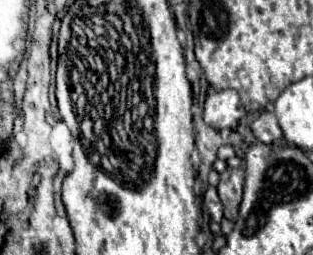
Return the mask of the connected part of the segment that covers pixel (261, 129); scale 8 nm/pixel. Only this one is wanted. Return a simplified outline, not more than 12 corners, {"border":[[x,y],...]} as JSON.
{"border":[[261,111],[251,131],[263,143],[283,137],[277,117]]}

